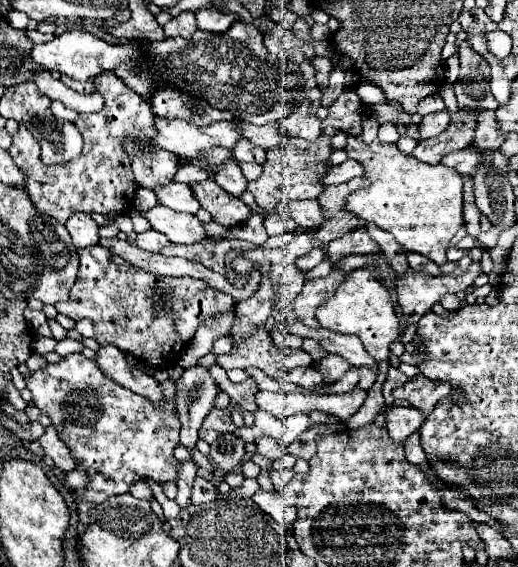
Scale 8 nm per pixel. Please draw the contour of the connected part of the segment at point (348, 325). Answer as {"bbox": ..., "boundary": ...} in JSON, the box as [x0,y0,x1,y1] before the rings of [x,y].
{"bbox":[316,268,400,361],"boundary":[[[367,268],[350,271],[346,279],[338,285],[336,293],[316,309],[316,317],[320,327],[326,327],[338,333],[354,333],[356,337],[360,337],[366,351],[376,361],[388,359],[390,357],[388,345],[400,337],[400,321],[390,301],[390,293]]]}

